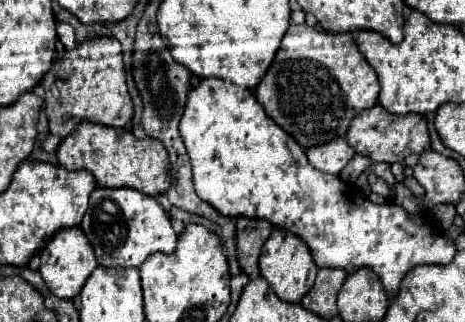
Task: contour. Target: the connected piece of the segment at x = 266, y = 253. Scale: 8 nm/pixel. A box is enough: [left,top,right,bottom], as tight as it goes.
[259,228,317,302]

